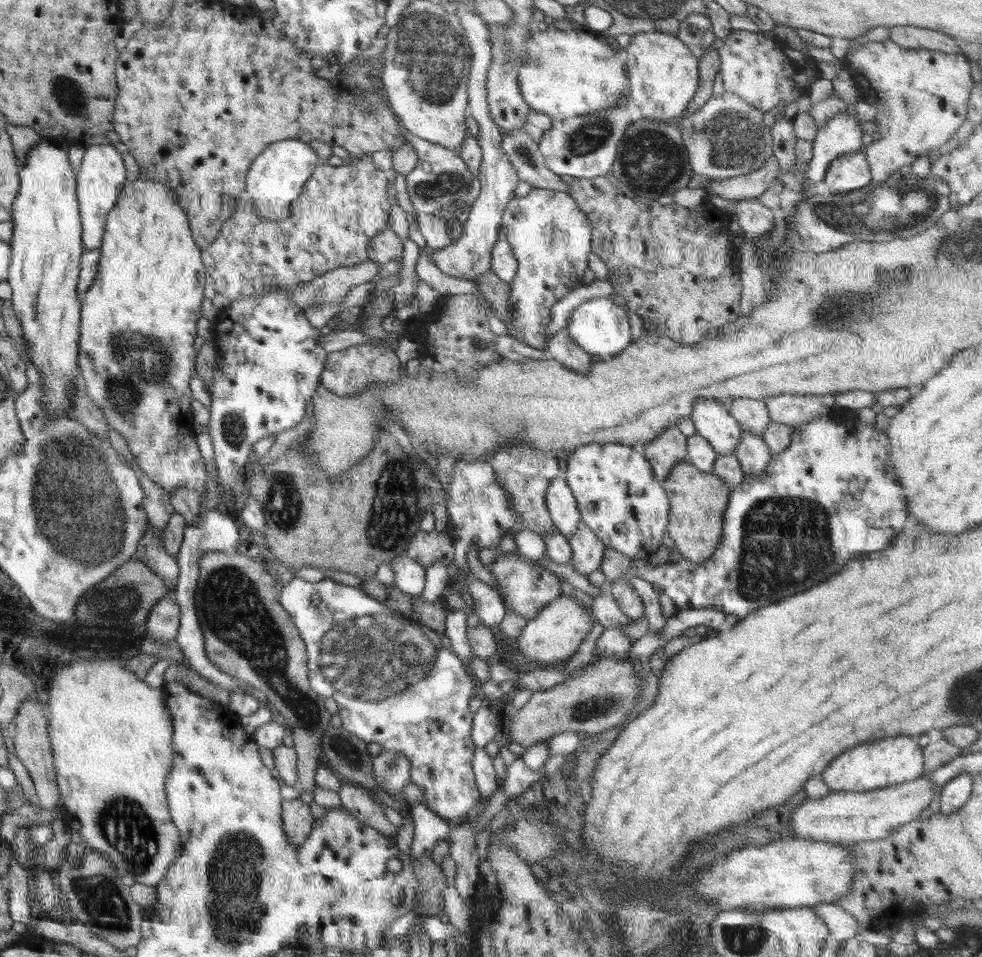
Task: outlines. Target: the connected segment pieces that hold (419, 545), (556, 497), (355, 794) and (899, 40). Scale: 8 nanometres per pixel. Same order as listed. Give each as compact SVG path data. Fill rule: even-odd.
M418 531L409 542L404 554L414 562L428 568L436 560L442 560L446 566L453 563L453 547L451 537L446 531Z
M561 475L550 481L546 494L546 508L556 530L568 538L577 532L581 514L570 486Z
M342 782L337 791L340 797L340 806L361 822L370 825L374 830L386 838L396 840L397 827L388 821L383 807L362 785Z
M893 26L890 27L892 39L904 49L928 49L940 52L962 54L959 43L949 34L942 34L931 28L919 26Z

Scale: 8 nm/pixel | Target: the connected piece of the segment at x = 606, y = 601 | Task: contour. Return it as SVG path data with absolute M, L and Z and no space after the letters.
M602 586L599 595L592 598L591 611L594 620L598 620L598 624L604 628L623 628L633 623L618 606L610 586Z

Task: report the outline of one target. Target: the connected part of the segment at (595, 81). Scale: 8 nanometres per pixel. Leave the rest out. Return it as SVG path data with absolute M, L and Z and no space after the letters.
M538 26L532 30L526 45L525 63L518 75L520 94L532 110L543 112L554 121L613 108L628 88L621 53L580 27L560 30Z

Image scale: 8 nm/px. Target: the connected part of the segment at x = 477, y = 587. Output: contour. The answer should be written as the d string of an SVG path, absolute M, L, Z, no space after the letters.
M472 578L468 586L469 602L473 613L487 627L499 625L504 618L507 608L499 592L482 583L480 579Z

